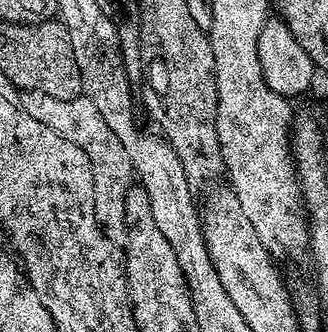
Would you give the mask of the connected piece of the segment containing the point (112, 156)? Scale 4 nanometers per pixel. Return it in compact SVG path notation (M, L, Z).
M19 91L19 104L29 113L29 117L37 117L41 125L49 125L57 133L67 136L89 157L89 165L93 169L93 213L97 217L97 225L103 230L103 236L117 245L127 242L127 222L125 221L125 193L133 185L133 168L129 161L129 153L125 153L125 145L117 141L117 137L109 130L105 117L97 113L93 101L86 97L77 99L58 99L49 97L40 91Z

